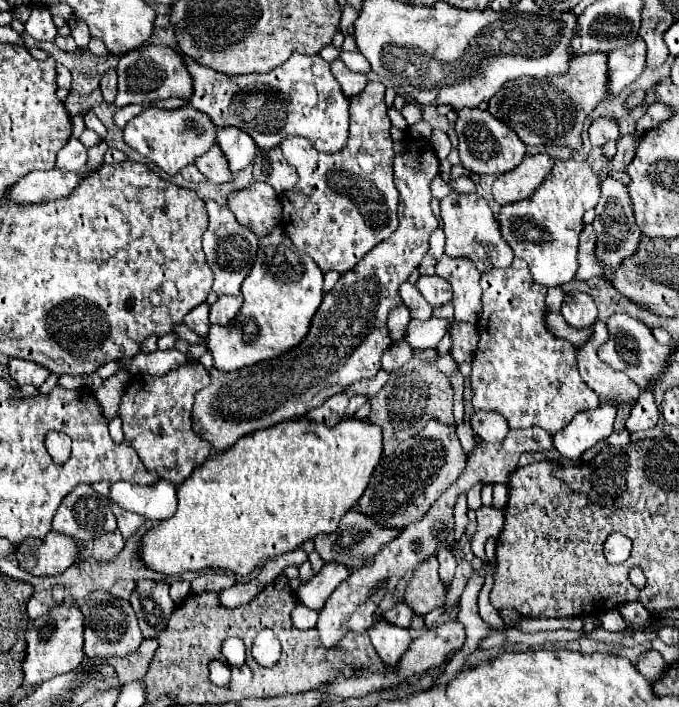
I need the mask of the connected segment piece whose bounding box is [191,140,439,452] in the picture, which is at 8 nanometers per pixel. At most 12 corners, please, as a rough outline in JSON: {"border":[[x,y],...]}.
{"border":[[425,142],[395,154],[399,228],[325,294],[297,348],[211,368],[217,452],[371,380],[399,286],[439,228]]}

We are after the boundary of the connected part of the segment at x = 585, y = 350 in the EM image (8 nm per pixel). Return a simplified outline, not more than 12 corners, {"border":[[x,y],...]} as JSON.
{"border":[[605,322],[593,324],[589,340],[575,348],[579,374],[601,402],[639,398],[623,372],[597,358],[607,340]]}

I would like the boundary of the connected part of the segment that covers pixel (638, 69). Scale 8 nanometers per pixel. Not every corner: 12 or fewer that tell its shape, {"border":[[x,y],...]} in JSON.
{"border":[[645,42],[609,52],[607,92],[617,98],[645,68]]}

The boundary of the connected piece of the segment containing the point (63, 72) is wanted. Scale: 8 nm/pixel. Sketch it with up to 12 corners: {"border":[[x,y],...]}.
{"border":[[57,64],[57,86],[71,88],[72,75],[63,64]]}

